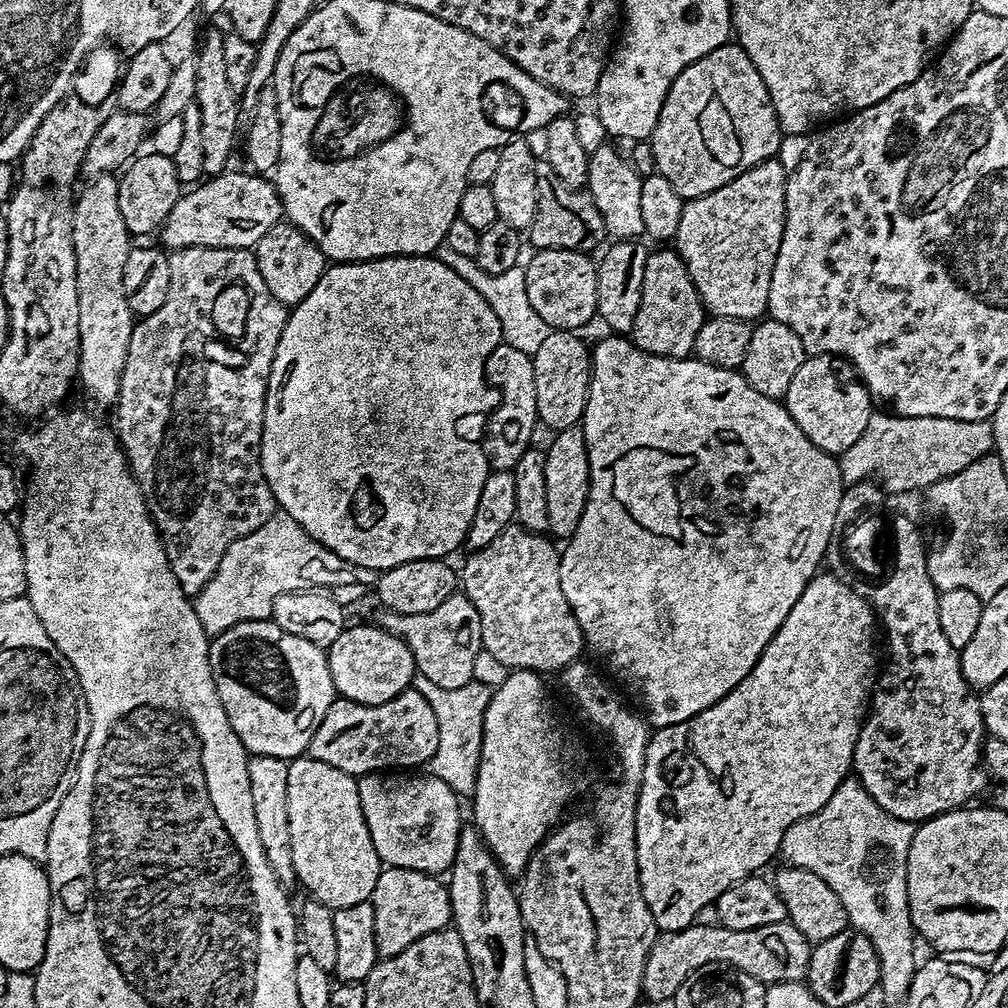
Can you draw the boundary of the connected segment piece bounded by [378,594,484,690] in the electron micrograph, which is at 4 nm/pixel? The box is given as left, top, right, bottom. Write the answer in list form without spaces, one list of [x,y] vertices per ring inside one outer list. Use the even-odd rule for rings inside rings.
[[[453,594],[442,602],[442,606],[434,606],[434,610],[426,614],[403,616],[387,610],[379,614],[379,627],[410,646],[417,673],[430,678],[434,686],[442,686],[445,690],[458,690],[458,686],[466,686],[473,680],[475,658],[483,649],[484,643],[482,618],[478,618],[478,610],[468,596]]]

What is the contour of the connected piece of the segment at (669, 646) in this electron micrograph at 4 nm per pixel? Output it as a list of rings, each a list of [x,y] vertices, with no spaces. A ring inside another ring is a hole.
[[[623,335],[605,337],[597,348],[591,349],[592,381],[582,421],[590,466],[588,501],[578,530],[567,541],[565,548],[568,549],[563,549],[560,557],[560,581],[562,594],[566,594],[566,602],[570,602],[574,618],[582,626],[585,645],[604,656],[605,666],[616,675],[615,683],[621,689],[628,688],[629,694],[640,703],[639,711],[645,721],[664,728],[702,714],[702,710],[726,698],[754,670],[762,650],[766,650],[770,638],[786,622],[786,614],[790,614],[794,602],[798,602],[802,590],[806,590],[825,559],[827,543],[838,528],[838,502],[844,496],[846,485],[841,480],[837,457],[814,446],[798,430],[798,422],[790,418],[783,403],[758,394],[739,371],[710,366],[695,358],[671,360],[651,356]]]

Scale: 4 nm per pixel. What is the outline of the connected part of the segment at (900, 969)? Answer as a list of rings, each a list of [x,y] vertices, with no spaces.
[[[849,776],[831,795],[822,810],[794,822],[784,831],[780,852],[793,868],[805,868],[818,874],[838,894],[848,915],[848,922],[856,931],[866,934],[874,942],[874,950],[880,959],[879,991],[884,991],[890,999],[909,995],[912,975],[918,967],[914,941],[914,929],[908,905],[908,851],[914,831],[913,821],[894,818],[882,810],[871,798],[868,791],[854,776]]]

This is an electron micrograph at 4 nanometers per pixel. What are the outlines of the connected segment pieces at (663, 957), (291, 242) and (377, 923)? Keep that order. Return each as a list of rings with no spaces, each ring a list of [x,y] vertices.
[[[788,920],[774,922],[774,926],[758,926],[754,930],[730,930],[720,927],[719,923],[700,924],[693,922],[689,928],[683,928],[677,932],[660,932],[656,940],[652,943],[650,954],[646,958],[646,966],[642,970],[642,982],[640,990],[643,999],[648,1000],[668,1000],[671,1001],[676,995],[678,986],[694,974],[702,966],[710,963],[732,964],[736,968],[746,970],[753,978],[758,978],[758,982],[764,985],[785,984],[786,982],[800,982],[808,975],[810,966],[810,954],[814,947],[813,941],[795,928]]]
[[[281,220],[271,227],[258,240],[252,251],[258,262],[258,272],[269,287],[270,294],[288,308],[305,300],[328,266],[327,257],[324,257],[320,248],[297,226],[286,220]]]
[[[385,867],[381,871],[378,882],[372,891],[372,905],[374,906],[374,934],[376,935],[376,950],[381,957],[396,956],[406,946],[418,942],[426,934],[436,932],[439,928],[449,927],[452,919],[452,904],[448,901],[448,890],[440,884],[435,875],[426,872],[415,872],[409,868]]]

